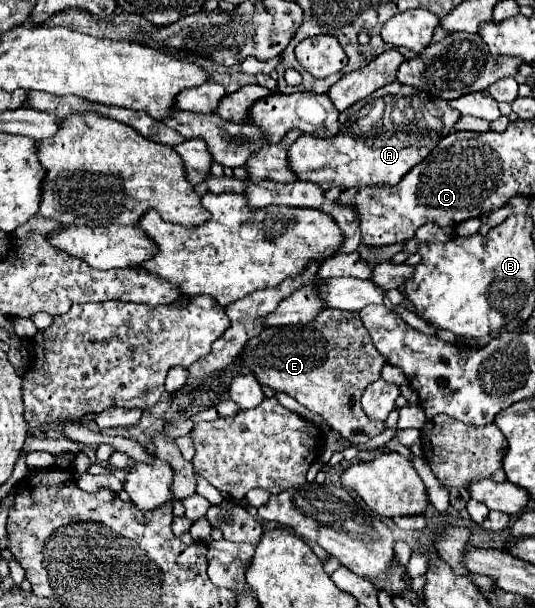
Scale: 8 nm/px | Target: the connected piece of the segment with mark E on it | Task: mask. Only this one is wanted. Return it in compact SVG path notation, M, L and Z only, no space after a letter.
M323 310L319 316L303 326L287 328L287 326L269 326L259 336L251 338L243 352L241 360L251 370L251 374L265 386L269 386L275 392L285 392L291 398L295 398L301 406L311 410L313 414L319 414L333 430L341 432L349 442L353 444L365 444L369 438L379 434L385 424L371 420L359 400L363 396L363 390L373 384L381 376L383 368L383 356L377 352L377 348L371 342L369 332L365 330L363 322L359 320L359 312L347 312L347 310Z

